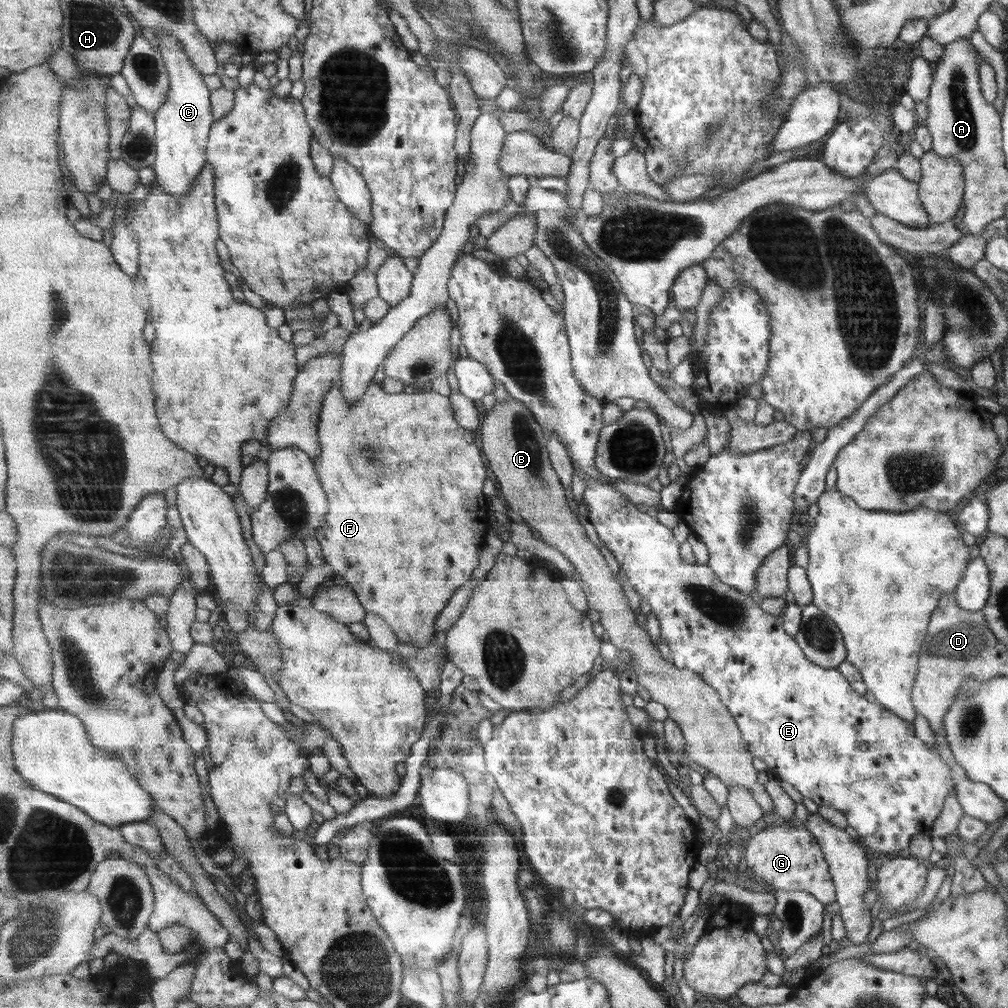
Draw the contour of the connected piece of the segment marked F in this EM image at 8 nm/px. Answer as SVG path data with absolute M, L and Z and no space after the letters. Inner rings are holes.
M373 379L363 398L354 403L346 399L340 381L339 385L333 385L323 401L320 416L319 435L323 452L321 452L321 458L314 464L327 494L330 511L326 516L326 524L320 526L315 535L321 543L325 561L335 571L338 582L352 587L368 612L374 612L388 622L398 636L399 642L414 644L416 647L427 646L432 641L437 632L436 620L439 615L442 614L455 591L472 580L475 570L479 568L479 550L485 544L485 536L490 528L489 514L487 514L489 500L484 494L487 466L485 466L481 448L475 444L474 432L463 429L462 425L458 424L454 412L454 404L450 396L439 394L431 389L420 389L413 393L388 394L381 384Z

